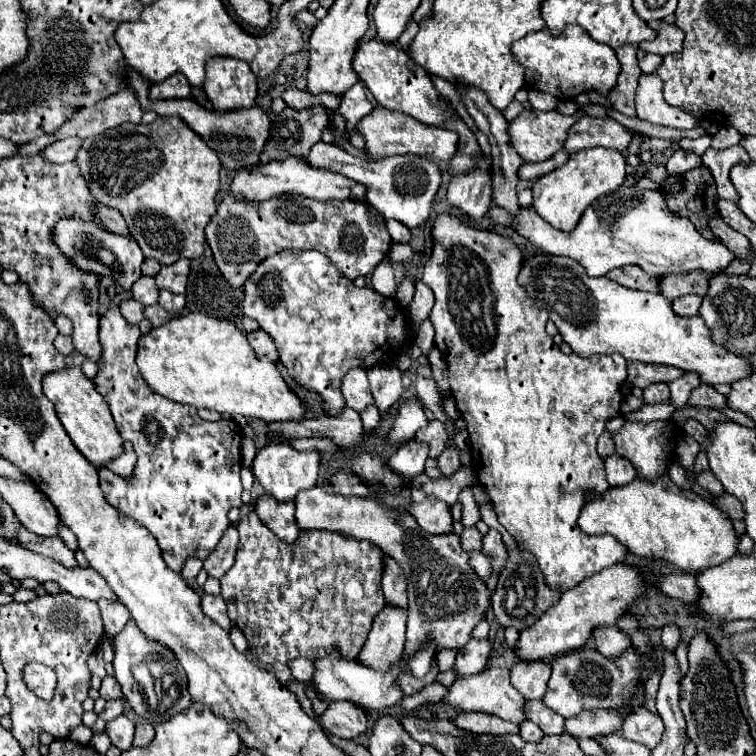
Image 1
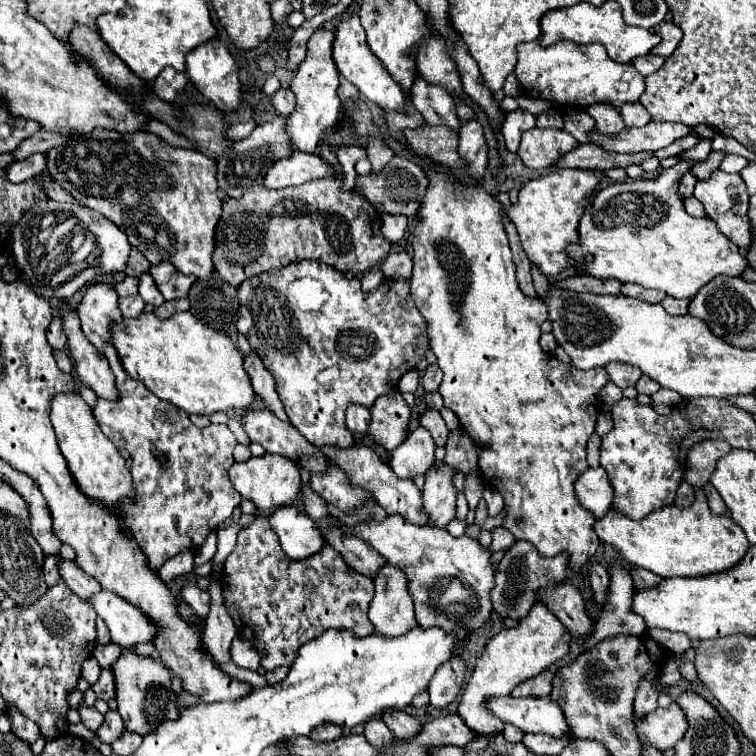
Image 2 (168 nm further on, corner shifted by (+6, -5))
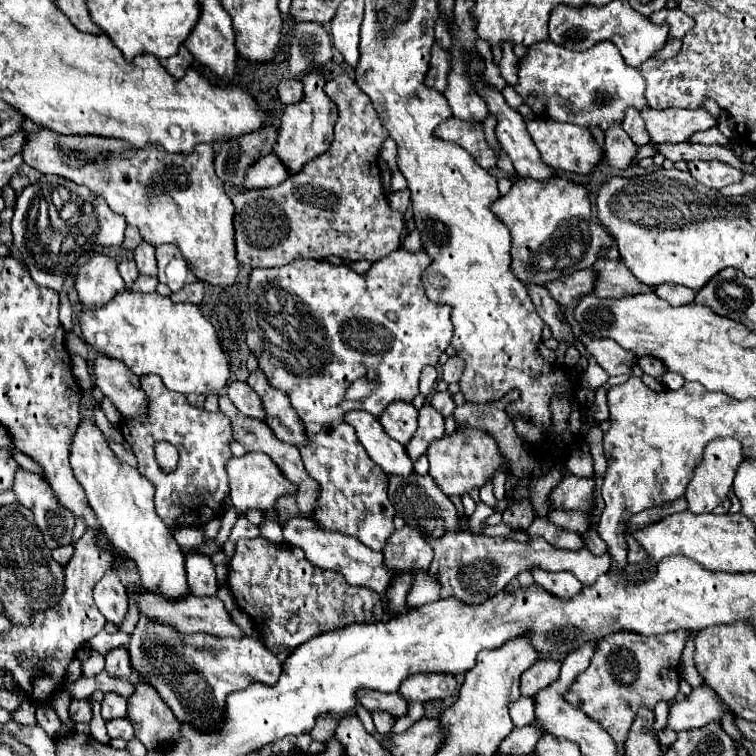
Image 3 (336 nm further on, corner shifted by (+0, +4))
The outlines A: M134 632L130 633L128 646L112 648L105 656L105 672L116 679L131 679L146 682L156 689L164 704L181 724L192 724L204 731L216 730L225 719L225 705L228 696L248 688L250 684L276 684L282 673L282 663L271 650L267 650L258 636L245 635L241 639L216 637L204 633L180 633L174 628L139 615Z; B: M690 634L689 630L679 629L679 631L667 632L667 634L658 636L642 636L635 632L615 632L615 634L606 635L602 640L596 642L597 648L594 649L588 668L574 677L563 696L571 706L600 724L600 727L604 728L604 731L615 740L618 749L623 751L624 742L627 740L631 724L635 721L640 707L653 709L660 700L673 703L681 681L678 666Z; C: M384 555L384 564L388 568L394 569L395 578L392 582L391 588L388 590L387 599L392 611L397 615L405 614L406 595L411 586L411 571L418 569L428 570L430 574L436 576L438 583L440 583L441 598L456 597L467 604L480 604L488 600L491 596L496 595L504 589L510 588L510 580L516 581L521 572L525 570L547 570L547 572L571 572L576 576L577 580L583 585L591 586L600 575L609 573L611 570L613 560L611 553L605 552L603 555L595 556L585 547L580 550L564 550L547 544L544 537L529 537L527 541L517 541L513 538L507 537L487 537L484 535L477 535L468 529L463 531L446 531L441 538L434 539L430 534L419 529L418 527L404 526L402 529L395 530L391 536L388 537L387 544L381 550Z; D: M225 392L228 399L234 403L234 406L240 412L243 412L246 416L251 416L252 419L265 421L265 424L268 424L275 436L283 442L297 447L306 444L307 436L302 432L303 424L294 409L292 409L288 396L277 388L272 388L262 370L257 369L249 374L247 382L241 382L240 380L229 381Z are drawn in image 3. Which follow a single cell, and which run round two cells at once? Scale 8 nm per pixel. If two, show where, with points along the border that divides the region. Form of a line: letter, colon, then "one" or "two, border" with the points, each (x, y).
A: two, border (125, 647), (129, 662), (135, 677)
B: one
C: two, border (428, 534), (426, 539), (433, 551), (433, 558), (428, 569)
D: two, border (247, 382), (247, 385), (259, 397), (265, 420)

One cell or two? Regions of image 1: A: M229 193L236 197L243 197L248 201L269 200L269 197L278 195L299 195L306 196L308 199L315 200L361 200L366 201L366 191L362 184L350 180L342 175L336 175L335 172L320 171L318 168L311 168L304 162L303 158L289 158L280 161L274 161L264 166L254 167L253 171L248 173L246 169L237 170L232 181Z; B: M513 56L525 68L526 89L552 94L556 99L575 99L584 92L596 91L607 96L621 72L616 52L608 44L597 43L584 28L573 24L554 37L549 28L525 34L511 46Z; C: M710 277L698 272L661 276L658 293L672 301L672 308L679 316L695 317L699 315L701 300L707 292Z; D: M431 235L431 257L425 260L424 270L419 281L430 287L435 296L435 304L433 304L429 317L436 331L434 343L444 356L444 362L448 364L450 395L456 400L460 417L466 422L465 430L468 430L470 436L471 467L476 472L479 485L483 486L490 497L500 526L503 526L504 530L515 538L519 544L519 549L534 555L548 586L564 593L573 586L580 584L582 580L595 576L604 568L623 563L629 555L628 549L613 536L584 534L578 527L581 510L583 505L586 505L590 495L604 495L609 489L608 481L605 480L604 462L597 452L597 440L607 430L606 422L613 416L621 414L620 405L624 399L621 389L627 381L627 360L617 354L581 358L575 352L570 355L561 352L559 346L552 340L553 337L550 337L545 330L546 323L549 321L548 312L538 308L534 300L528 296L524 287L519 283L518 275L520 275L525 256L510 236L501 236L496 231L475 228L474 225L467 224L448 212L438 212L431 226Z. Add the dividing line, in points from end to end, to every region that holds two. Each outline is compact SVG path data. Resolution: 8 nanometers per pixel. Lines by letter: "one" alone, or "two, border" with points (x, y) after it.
A: one
B: one
C: two, border (701, 297), (694, 294), (684, 294), (671, 300)
D: one

